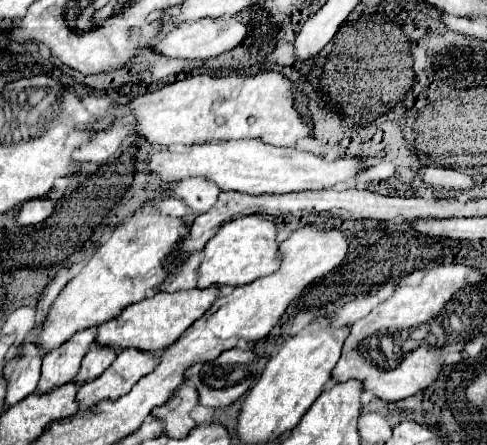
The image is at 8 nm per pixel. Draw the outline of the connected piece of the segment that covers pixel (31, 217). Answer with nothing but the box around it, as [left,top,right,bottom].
[17,198,55,226]

